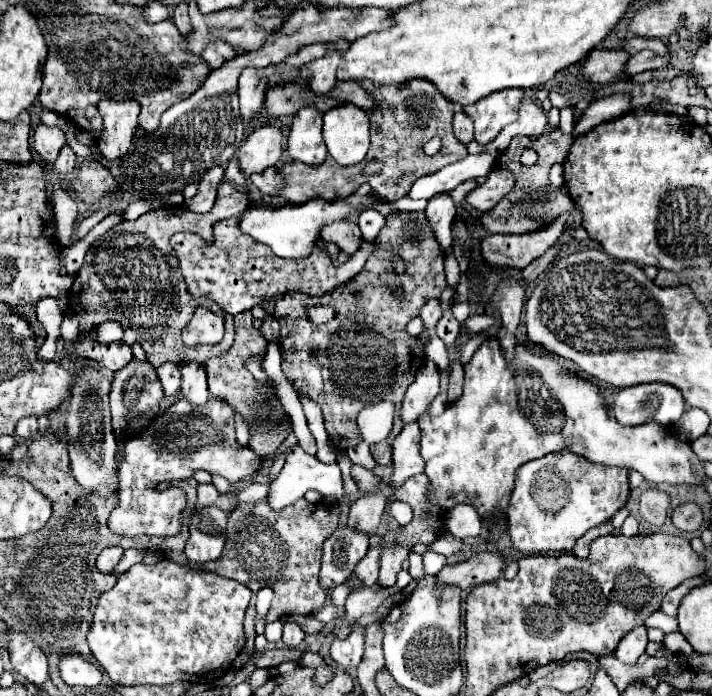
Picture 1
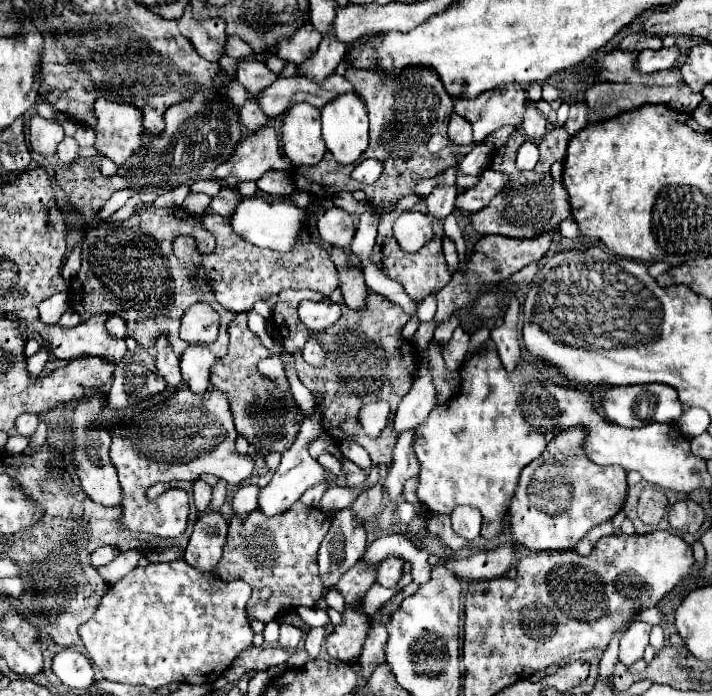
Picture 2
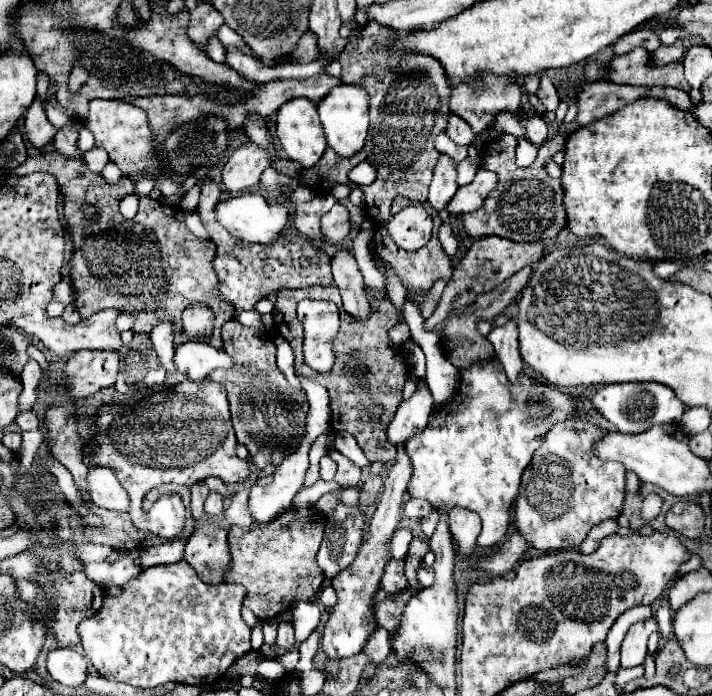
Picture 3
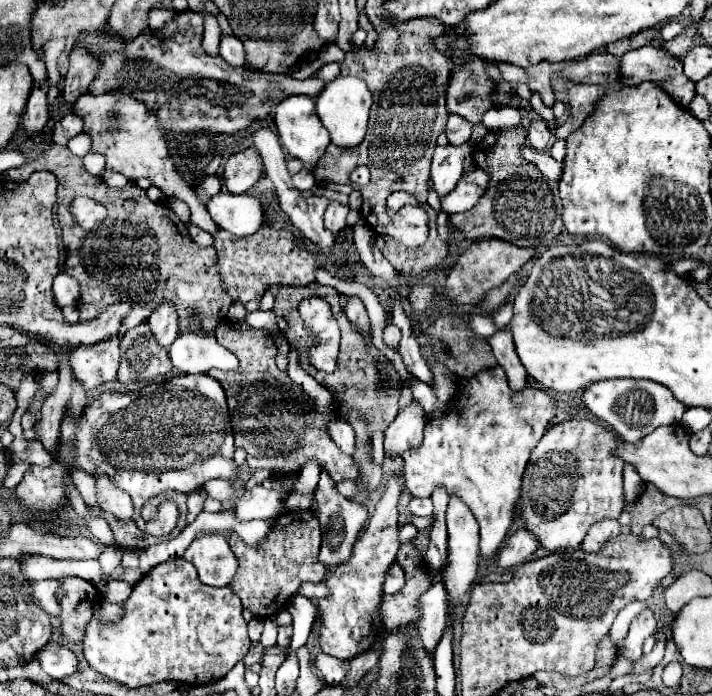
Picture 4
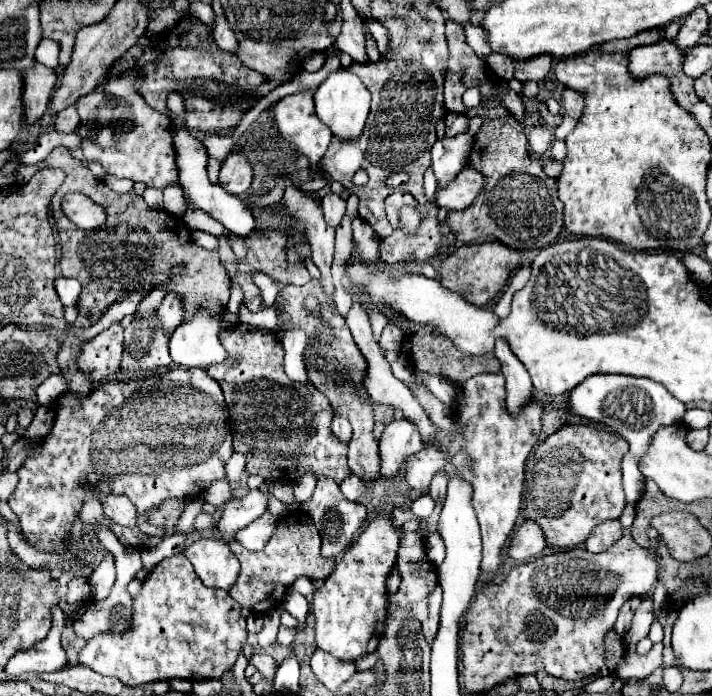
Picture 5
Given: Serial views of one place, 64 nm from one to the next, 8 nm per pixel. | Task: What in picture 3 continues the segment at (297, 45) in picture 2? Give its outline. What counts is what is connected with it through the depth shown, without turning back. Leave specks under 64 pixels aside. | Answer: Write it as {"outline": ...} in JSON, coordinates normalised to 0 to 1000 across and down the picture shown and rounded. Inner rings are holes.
{"outline":[[[430,46],[421,55],[421,63],[416,66],[416,75],[410,75],[410,83],[419,89],[438,89],[447,80],[447,66],[444,66],[444,52],[438,46]]]}

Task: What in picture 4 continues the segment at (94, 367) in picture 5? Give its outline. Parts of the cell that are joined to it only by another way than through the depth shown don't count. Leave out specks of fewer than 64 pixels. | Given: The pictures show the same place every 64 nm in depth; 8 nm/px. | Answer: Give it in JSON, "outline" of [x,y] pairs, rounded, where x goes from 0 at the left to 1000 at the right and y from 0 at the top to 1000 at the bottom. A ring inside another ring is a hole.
{"outline":[[[157,483],[124,497],[110,497],[98,506],[97,519],[104,540],[121,560],[132,560],[146,549],[157,549],[163,546],[169,520],[169,483]]]}

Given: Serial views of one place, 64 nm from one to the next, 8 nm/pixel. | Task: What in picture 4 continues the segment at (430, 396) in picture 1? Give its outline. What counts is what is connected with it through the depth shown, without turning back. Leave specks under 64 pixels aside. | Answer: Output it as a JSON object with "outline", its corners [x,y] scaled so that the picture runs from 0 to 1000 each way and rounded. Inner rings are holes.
{"outline":[[[587,578],[570,583],[539,621],[539,647],[545,658],[559,658],[567,649],[587,644],[598,612],[598,592]]]}

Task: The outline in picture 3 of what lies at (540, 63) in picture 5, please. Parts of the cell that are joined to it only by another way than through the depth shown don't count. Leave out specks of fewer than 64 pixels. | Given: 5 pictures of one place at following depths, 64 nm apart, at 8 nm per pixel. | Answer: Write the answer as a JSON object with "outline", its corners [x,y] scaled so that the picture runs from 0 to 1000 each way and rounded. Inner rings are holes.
{"outline":[[[761,103],[758,109],[758,129],[753,132],[753,138],[758,141],[758,147],[770,155],[770,158],[781,158],[784,147],[787,147],[787,138],[775,121],[775,115],[767,109],[767,103]]]}

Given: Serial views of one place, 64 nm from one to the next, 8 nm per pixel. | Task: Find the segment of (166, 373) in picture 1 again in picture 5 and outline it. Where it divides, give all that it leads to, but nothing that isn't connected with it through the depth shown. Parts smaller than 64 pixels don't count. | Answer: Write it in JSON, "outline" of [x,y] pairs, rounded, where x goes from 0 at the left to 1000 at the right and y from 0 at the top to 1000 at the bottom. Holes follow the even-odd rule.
{"outline":[[[239,417],[239,420],[230,425],[228,437],[222,440],[222,454],[225,454],[225,466],[230,466],[230,474],[233,474],[236,480],[242,477],[242,471],[244,471],[253,460],[258,460],[258,440],[256,440],[256,428],[253,428],[250,420]]]}

